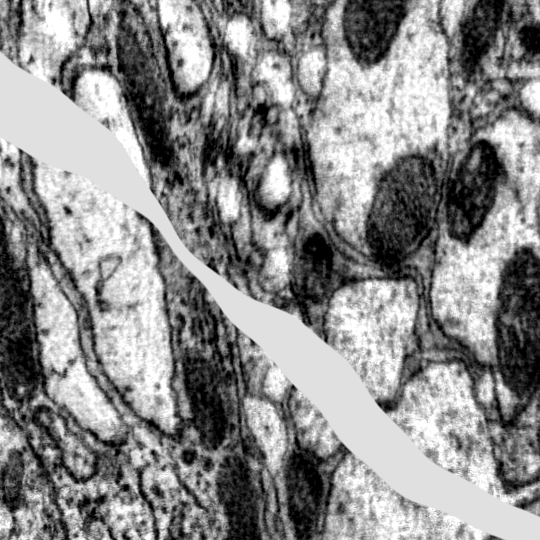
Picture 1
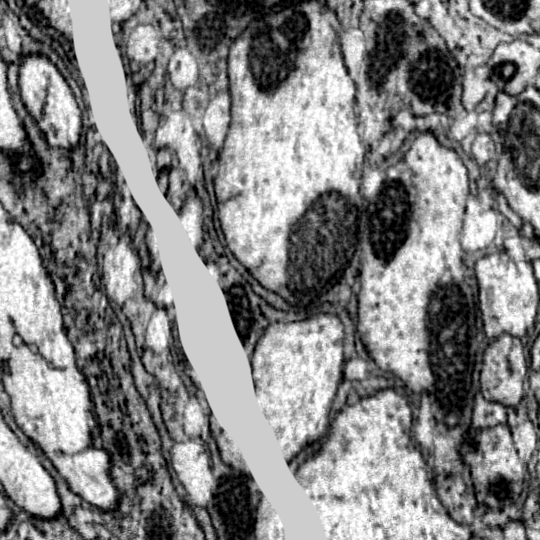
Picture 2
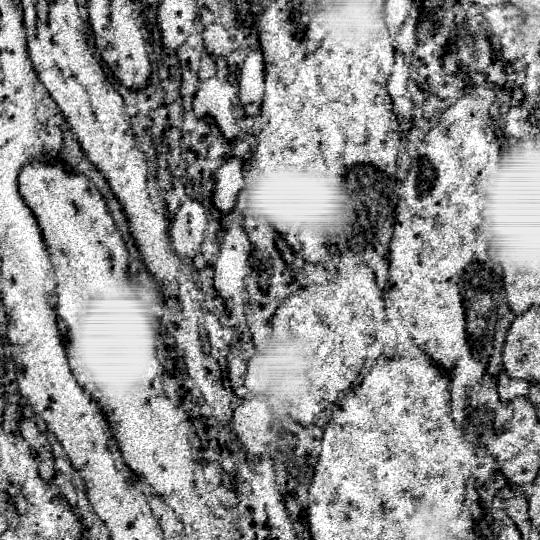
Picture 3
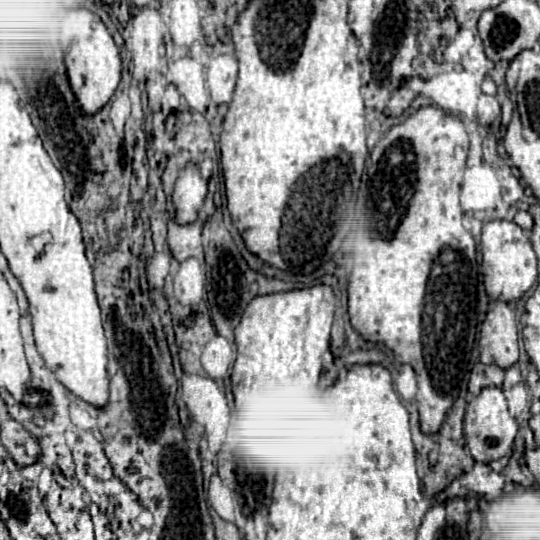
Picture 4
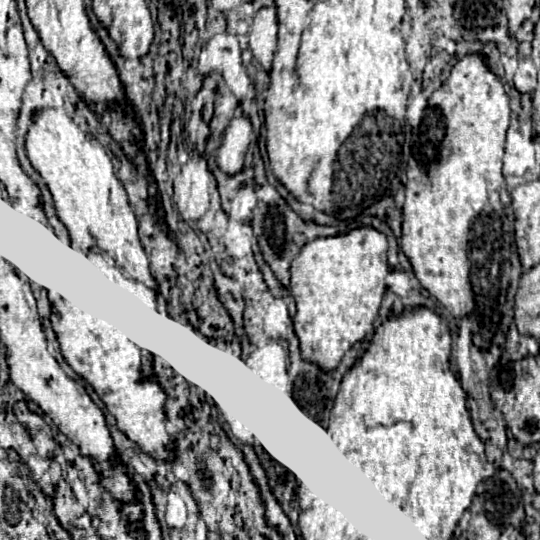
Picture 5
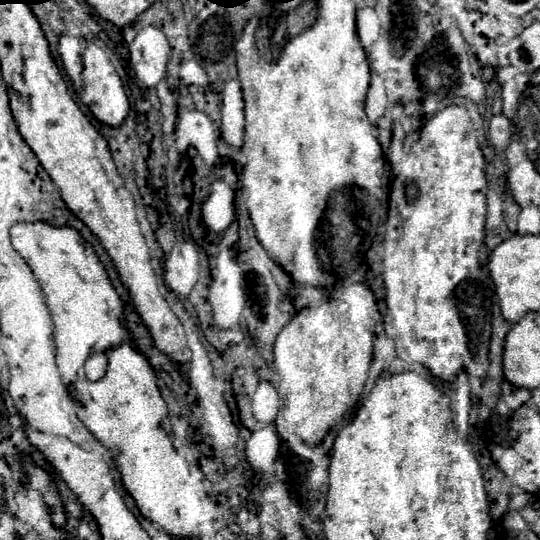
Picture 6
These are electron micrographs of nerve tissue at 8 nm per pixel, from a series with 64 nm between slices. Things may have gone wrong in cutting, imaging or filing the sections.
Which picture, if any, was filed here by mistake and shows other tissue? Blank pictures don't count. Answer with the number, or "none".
none

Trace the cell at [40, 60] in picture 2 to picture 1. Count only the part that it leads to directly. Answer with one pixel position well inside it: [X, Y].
[187, 36]

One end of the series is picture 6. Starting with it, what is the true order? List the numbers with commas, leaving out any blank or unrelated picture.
6, 3, 5, 2, 1, 4

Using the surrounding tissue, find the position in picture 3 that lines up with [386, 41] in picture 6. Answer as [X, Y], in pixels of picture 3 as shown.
[412, 21]

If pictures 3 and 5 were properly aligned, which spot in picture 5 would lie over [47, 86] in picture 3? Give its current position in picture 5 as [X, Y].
[48, 54]

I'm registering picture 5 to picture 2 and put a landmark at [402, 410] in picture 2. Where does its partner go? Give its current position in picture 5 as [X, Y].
[440, 337]

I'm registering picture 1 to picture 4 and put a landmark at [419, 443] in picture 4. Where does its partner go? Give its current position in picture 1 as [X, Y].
[497, 447]

